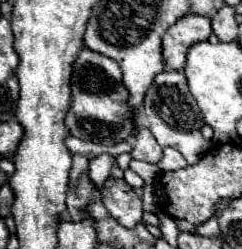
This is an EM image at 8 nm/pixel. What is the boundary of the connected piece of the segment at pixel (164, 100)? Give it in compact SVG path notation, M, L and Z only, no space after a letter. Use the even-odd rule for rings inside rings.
M162 71L156 75L154 83L150 85L144 97L144 115L148 119L148 129L152 131L158 145L178 149L186 157L188 165L196 163L212 147L212 143L206 141L200 133L200 129L204 127L204 121L196 101L188 91L186 77L182 71Z

